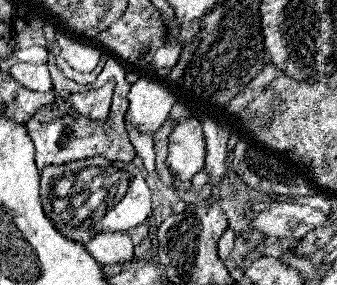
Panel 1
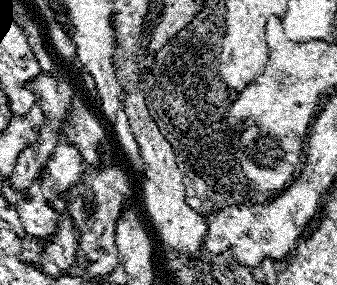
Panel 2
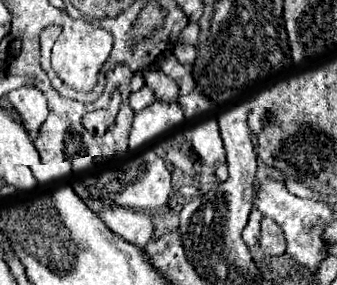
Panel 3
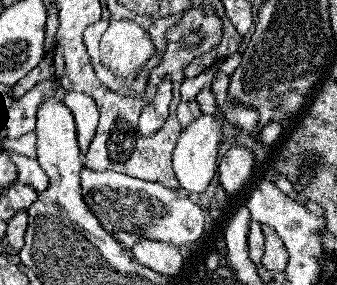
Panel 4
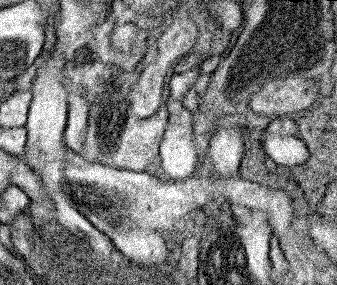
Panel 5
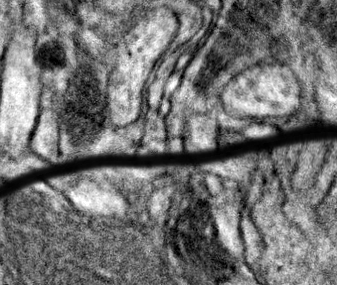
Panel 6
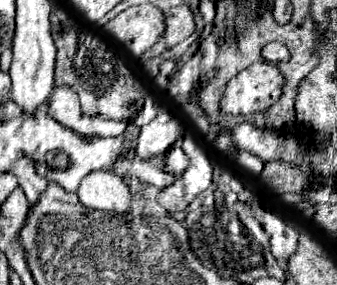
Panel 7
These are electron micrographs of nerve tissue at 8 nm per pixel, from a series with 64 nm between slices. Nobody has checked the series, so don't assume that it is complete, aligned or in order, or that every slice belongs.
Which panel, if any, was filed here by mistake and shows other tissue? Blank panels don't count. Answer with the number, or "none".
2

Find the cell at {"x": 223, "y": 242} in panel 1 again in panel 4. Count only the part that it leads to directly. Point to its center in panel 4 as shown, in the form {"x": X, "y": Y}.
{"x": 256, "y": 245}

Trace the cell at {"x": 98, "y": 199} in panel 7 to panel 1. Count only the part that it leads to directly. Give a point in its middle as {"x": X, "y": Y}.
{"x": 110, "y": 249}

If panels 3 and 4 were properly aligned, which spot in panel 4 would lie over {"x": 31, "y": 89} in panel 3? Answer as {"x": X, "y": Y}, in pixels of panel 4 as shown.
{"x": 84, "y": 91}

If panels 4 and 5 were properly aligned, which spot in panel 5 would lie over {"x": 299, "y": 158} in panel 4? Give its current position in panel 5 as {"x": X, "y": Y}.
{"x": 315, "y": 170}

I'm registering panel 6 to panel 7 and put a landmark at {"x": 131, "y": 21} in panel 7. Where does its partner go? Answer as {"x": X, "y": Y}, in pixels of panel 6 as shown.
{"x": 147, "y": 25}

